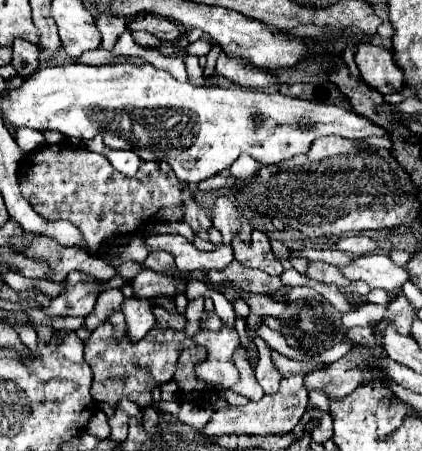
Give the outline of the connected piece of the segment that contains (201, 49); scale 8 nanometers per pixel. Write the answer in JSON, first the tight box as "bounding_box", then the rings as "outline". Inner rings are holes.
{"bounding_box":[183,37,217,57],"outline":[[[201,37],[199,41],[187,45],[187,47],[183,49],[183,53],[185,53],[185,55],[197,55],[197,57],[201,57],[201,55],[207,55],[213,45],[217,45],[215,39],[211,39],[211,37]]]}

